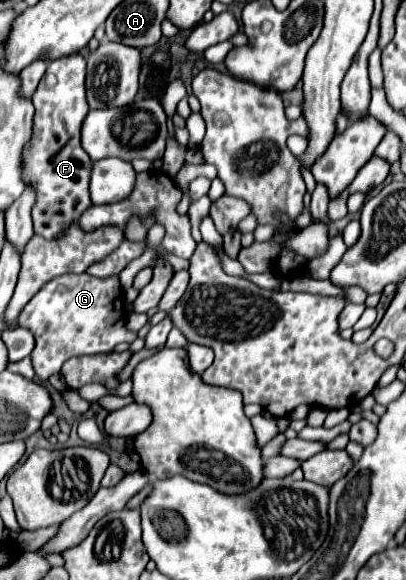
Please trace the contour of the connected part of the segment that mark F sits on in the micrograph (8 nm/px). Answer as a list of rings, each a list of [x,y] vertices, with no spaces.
[[[82,54],[62,56],[48,64],[46,76],[32,96],[36,114],[32,138],[22,150],[22,180],[28,180],[30,188],[36,192],[36,202],[32,206],[34,234],[46,240],[62,236],[92,206],[88,192],[92,160],[80,146],[80,128],[90,110],[84,92],[84,76],[86,60]]]

